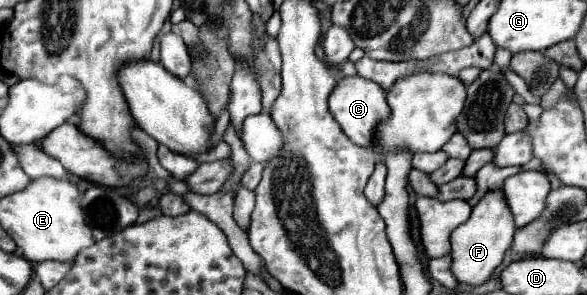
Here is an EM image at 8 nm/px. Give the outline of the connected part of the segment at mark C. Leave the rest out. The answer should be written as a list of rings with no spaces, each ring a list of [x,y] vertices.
[[[353,76],[353,78],[343,78],[337,82],[335,90],[329,96],[329,110],[333,114],[333,118],[339,122],[341,130],[351,138],[351,142],[355,142],[357,146],[365,146],[375,150],[377,142],[377,126],[383,124],[383,120],[389,118],[389,106],[385,100],[385,94],[381,90],[379,84],[365,80],[361,76]]]

